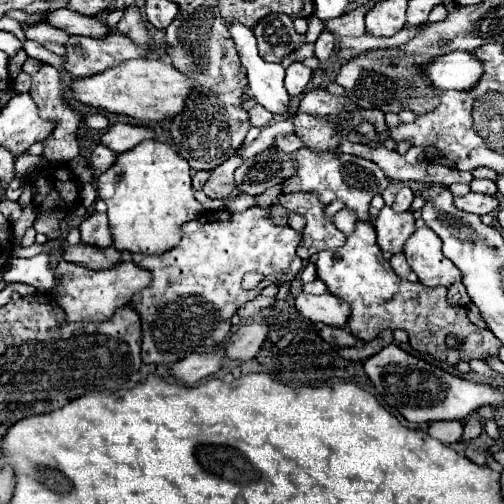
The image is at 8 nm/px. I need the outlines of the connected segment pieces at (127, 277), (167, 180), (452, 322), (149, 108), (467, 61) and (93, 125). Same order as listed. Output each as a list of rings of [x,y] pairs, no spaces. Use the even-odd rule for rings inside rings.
[[[60,260],[56,268],[58,284],[52,290],[56,302],[66,312],[66,322],[106,322],[114,312],[130,302],[134,292],[150,284],[150,272],[132,262],[122,262],[110,270],[90,270],[84,266]]]
[[[146,140],[132,148],[130,152],[124,152],[118,156],[116,164],[108,168],[104,174],[96,178],[96,190],[98,198],[102,198],[108,206],[108,222],[110,222],[110,234],[114,240],[114,248],[120,252],[132,252],[132,254],[164,254],[170,248],[178,246],[182,236],[182,226],[190,220],[196,220],[204,212],[202,204],[194,198],[192,182],[190,182],[190,166],[184,158],[180,158],[168,144],[158,140]]]
[[[358,222],[352,236],[348,236],[344,248],[320,252],[318,260],[316,260],[316,268],[318,268],[318,278],[328,286],[328,290],[334,296],[350,302],[352,316],[350,316],[348,328],[356,338],[360,338],[364,342],[374,340],[382,330],[400,328],[408,334],[410,346],[416,352],[428,354],[428,356],[432,356],[440,362],[446,362],[450,366],[456,366],[460,360],[470,362],[470,360],[486,360],[486,358],[496,358],[498,356],[498,350],[502,346],[500,340],[496,342],[496,336],[492,336],[490,330],[478,330],[468,320],[466,308],[450,308],[448,302],[446,302],[446,288],[424,288],[420,282],[408,282],[408,280],[402,280],[394,274],[392,266],[388,264],[388,260],[384,260],[384,256],[380,252],[380,246],[376,244],[376,232],[374,232],[374,226],[370,222]],[[450,334],[454,334],[458,338],[464,338],[460,348],[446,346],[446,336],[450,336]]]
[[[150,58],[126,60],[124,64],[112,66],[100,74],[76,78],[70,84],[70,90],[78,102],[110,114],[124,114],[138,120],[164,120],[176,116],[180,108],[184,108],[184,100],[188,98],[190,88],[192,80],[188,80],[182,72],[162,60]]]
[[[452,52],[440,56],[426,68],[428,80],[442,90],[458,90],[468,92],[472,90],[484,74],[482,62],[472,56],[472,52]]]
[[[99,112],[86,115],[85,123],[89,128],[96,130],[107,129],[109,126],[108,118]]]

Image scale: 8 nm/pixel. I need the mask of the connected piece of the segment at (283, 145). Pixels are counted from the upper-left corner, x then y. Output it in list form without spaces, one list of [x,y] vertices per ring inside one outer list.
[[[278,134],[278,138],[274,138],[274,146],[278,146],[282,152],[296,152],[302,148],[302,142],[296,134]]]

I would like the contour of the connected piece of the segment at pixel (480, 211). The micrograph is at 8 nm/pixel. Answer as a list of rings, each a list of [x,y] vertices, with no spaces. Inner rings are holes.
[[[466,194],[462,198],[454,198],[454,204],[458,210],[462,212],[472,212],[472,214],[478,214],[478,216],[484,216],[484,214],[492,214],[498,210],[500,206],[500,200],[498,196],[488,196],[488,194]]]

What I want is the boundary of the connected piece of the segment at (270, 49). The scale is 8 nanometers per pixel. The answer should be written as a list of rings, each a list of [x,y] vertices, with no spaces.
[[[270,14],[254,26],[258,52],[268,62],[280,62],[284,56],[304,44],[304,36],[294,32],[294,22],[286,14]]]

